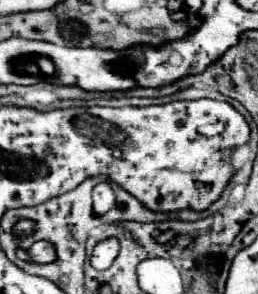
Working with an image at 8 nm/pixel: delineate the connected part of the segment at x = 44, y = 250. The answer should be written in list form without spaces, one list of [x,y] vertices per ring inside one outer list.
[[[37,240],[33,242],[27,250],[19,248],[17,250],[17,256],[21,260],[27,260],[27,262],[33,262],[33,264],[49,264],[49,262],[55,262],[57,260],[57,254],[55,254],[55,246],[47,240]]]

